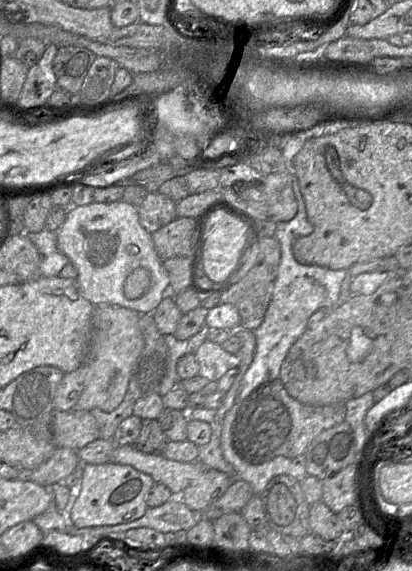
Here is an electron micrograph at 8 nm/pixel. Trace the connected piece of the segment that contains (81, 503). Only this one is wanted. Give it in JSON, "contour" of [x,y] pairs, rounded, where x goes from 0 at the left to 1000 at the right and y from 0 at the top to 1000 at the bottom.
{"contour":[[[265,807],[248,813],[199,813],[199,855],[175,893],[172,909],[187,925],[272,921],[340,909],[357,888],[357,865],[374,841],[320,816]]]}

